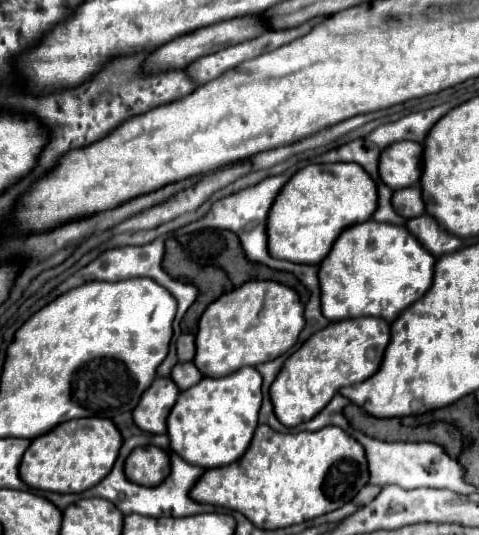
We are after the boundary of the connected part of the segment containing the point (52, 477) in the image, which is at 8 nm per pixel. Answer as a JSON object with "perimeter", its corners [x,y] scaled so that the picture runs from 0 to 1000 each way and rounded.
{"perimeter":[[[163,781],[163,785],[142,785],[138,793],[125,793],[113,800],[113,807],[100,807],[92,815],[79,815],[67,822],[63,837],[46,852],[42,867],[42,893],[75,916],[100,916],[100,920],[175,920],[196,912],[213,890],[225,890],[242,856],[246,841],[255,834],[255,811],[242,800],[242,793],[230,781]]]}

